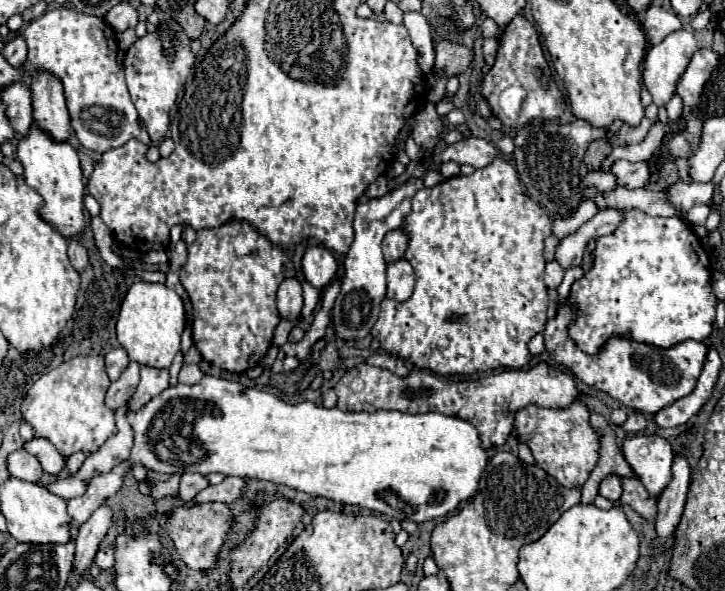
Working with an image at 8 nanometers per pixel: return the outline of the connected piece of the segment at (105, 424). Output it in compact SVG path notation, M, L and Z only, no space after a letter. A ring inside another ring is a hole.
M76 357L42 375L22 401L22 415L34 427L36 437L48 439L64 455L76 451L98 451L116 433L114 413L104 405L110 379L102 357Z

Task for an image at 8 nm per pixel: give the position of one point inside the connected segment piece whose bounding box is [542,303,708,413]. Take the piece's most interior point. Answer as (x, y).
(644, 377)

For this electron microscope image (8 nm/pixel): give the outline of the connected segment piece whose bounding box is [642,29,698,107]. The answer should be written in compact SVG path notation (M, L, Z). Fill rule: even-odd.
M678 29L676 33L670 33L662 43L650 47L644 59L642 79L658 107L664 107L672 99L676 85L696 51L698 43L694 33L688 29Z

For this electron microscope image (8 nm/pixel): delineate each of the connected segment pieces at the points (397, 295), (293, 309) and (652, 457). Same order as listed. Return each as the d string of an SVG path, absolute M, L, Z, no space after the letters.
M402 257L388 263L388 297L394 301L406 301L412 295L416 275L412 265Z
M284 279L278 287L278 311L284 319L296 319L302 311L302 287L298 279Z
M636 435L624 441L622 453L634 475L648 489L652 499L664 491L672 479L672 449L670 443L658 435Z

